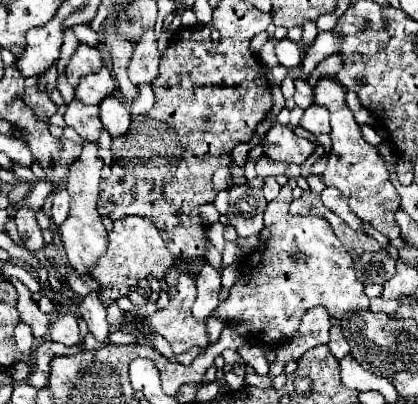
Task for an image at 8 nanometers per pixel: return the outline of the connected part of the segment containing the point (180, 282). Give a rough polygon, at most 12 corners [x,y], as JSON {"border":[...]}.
{"border":[[171,265],[169,305],[147,319],[175,355],[209,345],[191,311],[195,279]]}

